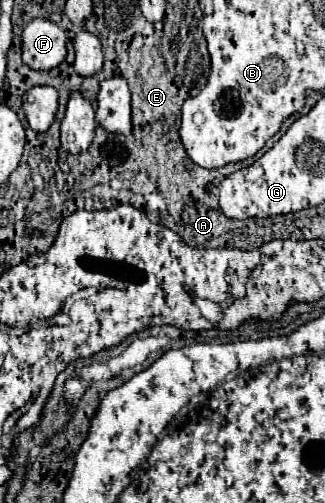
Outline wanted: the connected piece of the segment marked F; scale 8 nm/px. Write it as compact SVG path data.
M35 18L23 30L23 62L33 70L57 68L67 56L67 34L53 22Z

